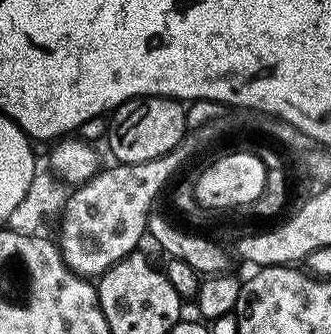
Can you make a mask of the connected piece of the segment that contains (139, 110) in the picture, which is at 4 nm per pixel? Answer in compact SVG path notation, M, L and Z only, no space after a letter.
M165 95L128 99L118 106L109 119L110 151L119 164L135 164L164 157L170 150L176 149L188 132L186 107L179 100L167 99Z

